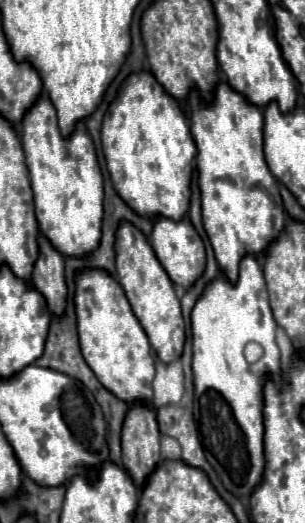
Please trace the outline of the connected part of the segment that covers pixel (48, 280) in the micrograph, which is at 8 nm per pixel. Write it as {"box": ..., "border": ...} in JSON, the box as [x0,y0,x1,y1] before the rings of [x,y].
{"box":[31,233,67,315],"border":[[[39,233],[39,257],[33,267],[31,281],[37,291],[41,291],[47,299],[49,311],[55,315],[61,315],[65,309],[65,297],[67,297],[67,287],[65,287],[65,263],[63,255],[51,247],[51,241]]]}

